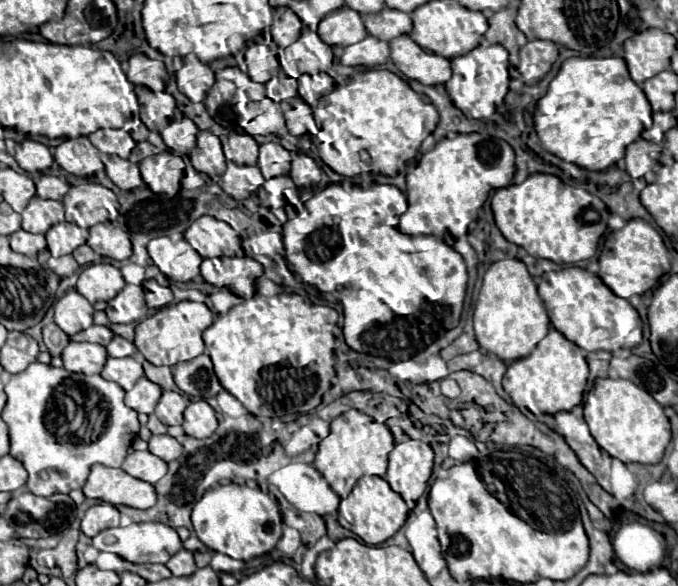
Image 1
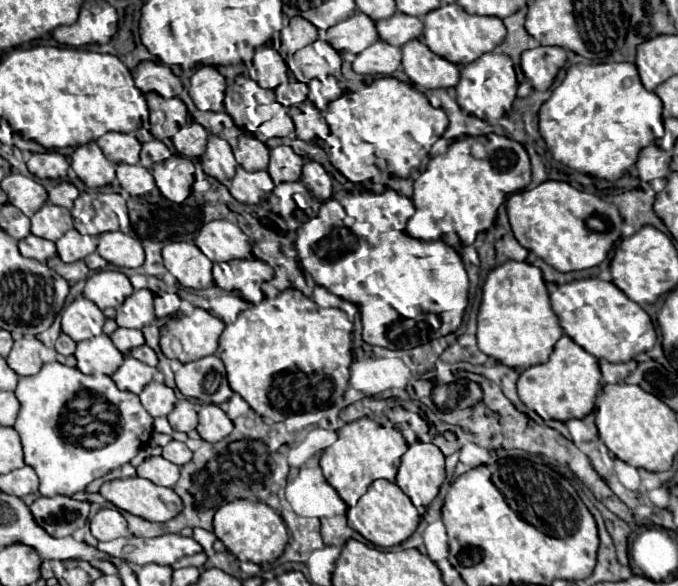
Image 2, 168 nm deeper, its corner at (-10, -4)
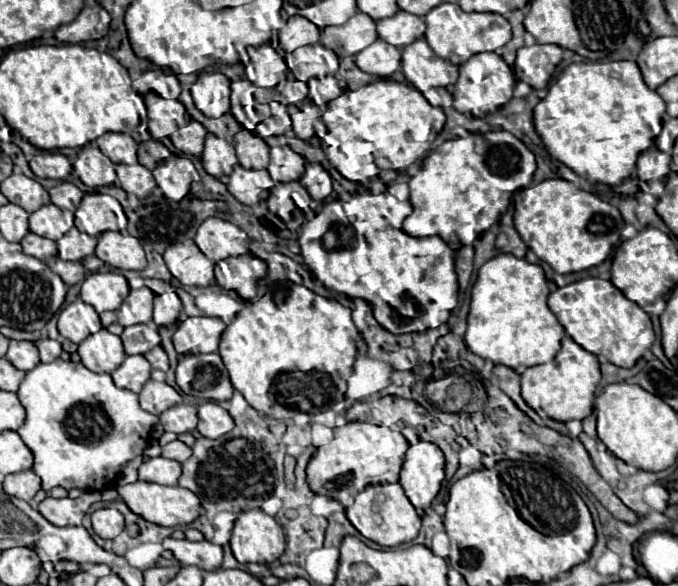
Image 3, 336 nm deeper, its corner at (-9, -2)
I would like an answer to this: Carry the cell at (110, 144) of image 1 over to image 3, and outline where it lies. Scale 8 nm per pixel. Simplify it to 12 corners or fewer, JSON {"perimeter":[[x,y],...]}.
{"perimeter":[[103,134],[101,152],[115,164],[137,162],[129,134]]}

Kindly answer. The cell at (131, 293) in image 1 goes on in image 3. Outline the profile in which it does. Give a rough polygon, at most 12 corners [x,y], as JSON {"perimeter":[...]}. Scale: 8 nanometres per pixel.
{"perimeter":[[131,290],[117,310],[121,326],[147,324],[153,292]]}

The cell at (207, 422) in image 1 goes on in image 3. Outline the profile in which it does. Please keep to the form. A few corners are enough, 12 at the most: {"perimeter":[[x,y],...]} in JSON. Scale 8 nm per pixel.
{"perimeter":[[215,402],[199,404],[197,428],[205,438],[219,438],[235,426]]}

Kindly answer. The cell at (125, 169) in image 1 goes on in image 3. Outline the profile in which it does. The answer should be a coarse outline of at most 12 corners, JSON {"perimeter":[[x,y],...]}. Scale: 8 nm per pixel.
{"perimeter":[[119,164],[117,178],[127,194],[147,198],[155,188],[151,170]]}

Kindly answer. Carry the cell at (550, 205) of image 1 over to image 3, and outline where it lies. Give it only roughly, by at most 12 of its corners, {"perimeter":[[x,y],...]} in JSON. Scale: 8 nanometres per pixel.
{"perimeter":[[555,178],[515,192],[515,228],[557,274],[599,266],[619,210]]}

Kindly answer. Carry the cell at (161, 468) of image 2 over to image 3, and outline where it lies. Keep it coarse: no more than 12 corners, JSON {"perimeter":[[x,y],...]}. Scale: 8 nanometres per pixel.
{"perimeter":[[169,458],[141,464],[139,480],[175,486],[181,464]]}

